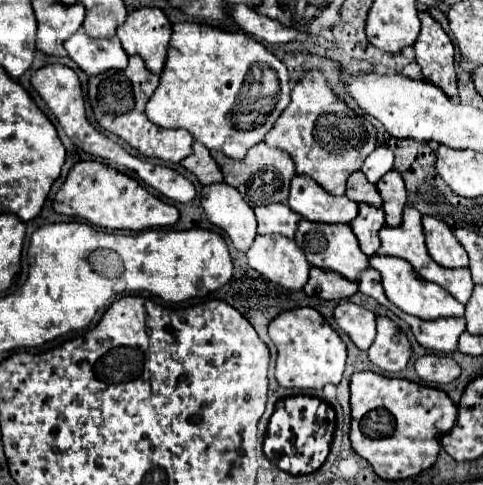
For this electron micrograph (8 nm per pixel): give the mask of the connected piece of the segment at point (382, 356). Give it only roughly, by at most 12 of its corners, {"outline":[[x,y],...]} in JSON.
{"outline":[[377,316],[369,360],[385,372],[401,372],[411,356],[405,332]]}

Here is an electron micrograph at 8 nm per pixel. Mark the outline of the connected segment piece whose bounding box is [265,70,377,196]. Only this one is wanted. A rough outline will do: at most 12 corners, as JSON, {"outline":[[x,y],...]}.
{"outline":[[309,70],[265,142],[329,194],[377,130]]}

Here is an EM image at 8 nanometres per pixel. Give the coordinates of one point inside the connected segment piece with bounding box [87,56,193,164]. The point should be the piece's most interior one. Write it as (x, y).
(118, 100)

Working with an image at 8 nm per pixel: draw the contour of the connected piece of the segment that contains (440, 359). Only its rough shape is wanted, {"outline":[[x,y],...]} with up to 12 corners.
{"outline":[[425,354],[415,372],[425,382],[453,382],[461,368],[449,356]]}

